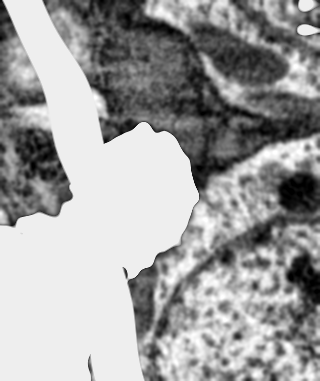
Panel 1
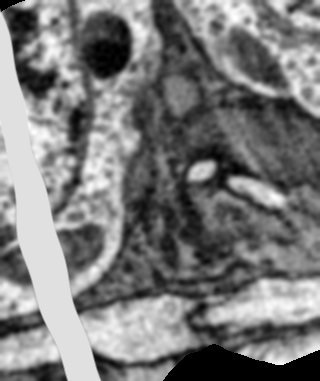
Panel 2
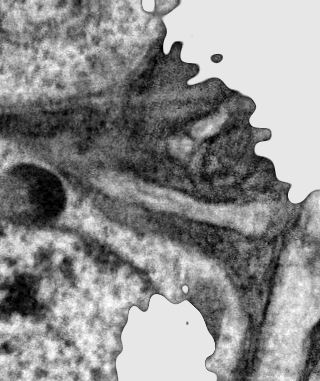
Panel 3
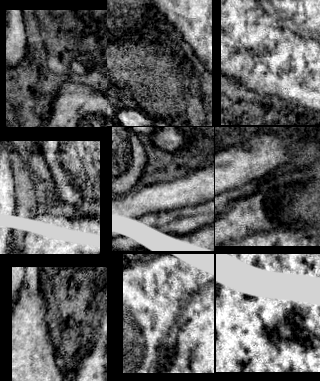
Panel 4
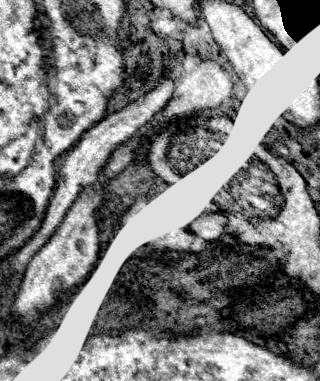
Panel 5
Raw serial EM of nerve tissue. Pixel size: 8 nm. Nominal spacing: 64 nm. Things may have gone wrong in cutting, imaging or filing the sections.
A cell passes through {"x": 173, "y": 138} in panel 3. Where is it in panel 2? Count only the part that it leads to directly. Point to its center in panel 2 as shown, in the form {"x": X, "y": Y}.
{"x": 203, "y": 168}

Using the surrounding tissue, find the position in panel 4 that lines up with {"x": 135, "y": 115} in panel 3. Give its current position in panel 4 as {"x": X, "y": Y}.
{"x": 195, "y": 117}

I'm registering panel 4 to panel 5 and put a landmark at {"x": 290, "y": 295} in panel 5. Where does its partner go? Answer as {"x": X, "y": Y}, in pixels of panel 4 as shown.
{"x": 109, "y": 29}

